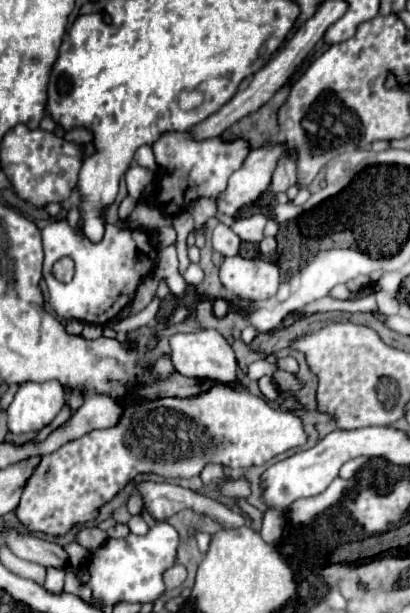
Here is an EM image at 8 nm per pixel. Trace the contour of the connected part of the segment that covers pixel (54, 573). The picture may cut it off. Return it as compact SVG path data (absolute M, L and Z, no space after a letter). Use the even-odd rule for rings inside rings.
M46 567L46 589L50 591L60 591L64 587L64 571L58 567Z

